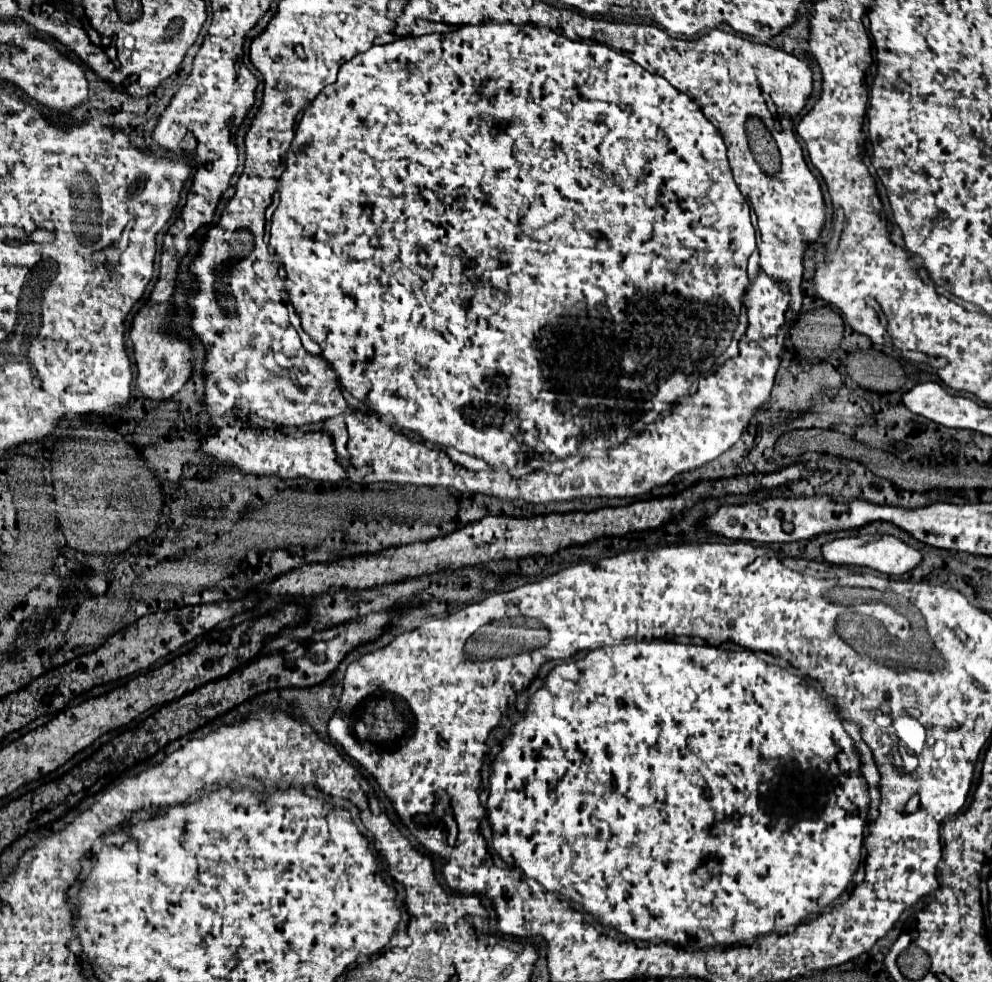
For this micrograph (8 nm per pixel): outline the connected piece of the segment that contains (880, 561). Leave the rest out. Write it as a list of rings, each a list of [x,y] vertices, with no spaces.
[[[874,534],[874,536],[850,536],[850,538],[834,538],[822,546],[822,558],[828,564],[838,566],[868,566],[872,570],[878,570],[882,574],[904,574],[916,568],[922,560],[920,552],[902,542],[900,538],[888,536],[888,534]]]

